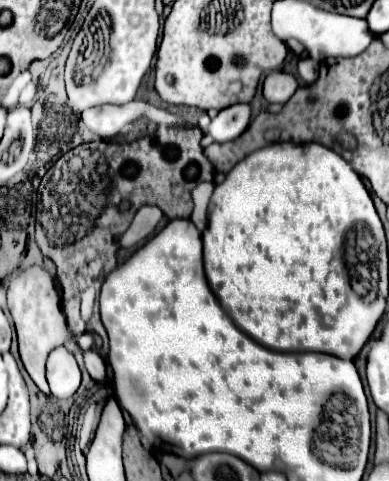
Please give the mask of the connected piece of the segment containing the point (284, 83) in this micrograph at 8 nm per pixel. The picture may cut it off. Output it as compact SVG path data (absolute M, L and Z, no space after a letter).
M272 71L264 79L264 97L268 103L286 103L296 89L298 89L296 79L282 71Z

